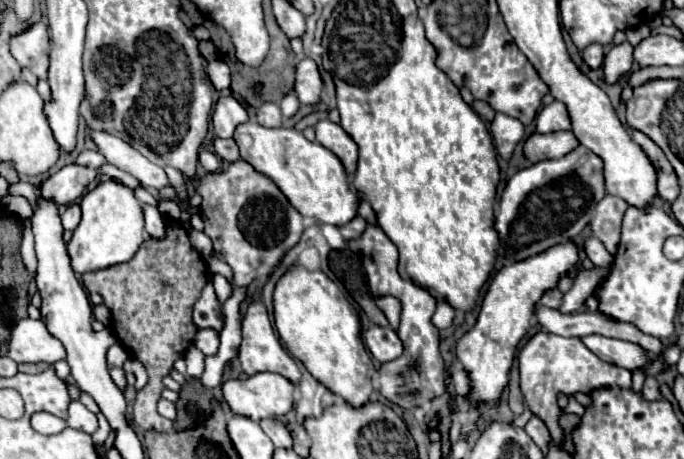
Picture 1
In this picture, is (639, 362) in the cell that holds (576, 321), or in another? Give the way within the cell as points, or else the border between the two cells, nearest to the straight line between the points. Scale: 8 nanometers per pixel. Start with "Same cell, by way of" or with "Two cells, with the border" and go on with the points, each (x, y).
Two cells, with the border (581, 339), (583, 336), (598, 334), (609, 338), (626, 340), (627, 342), (639, 344), (648, 354)

